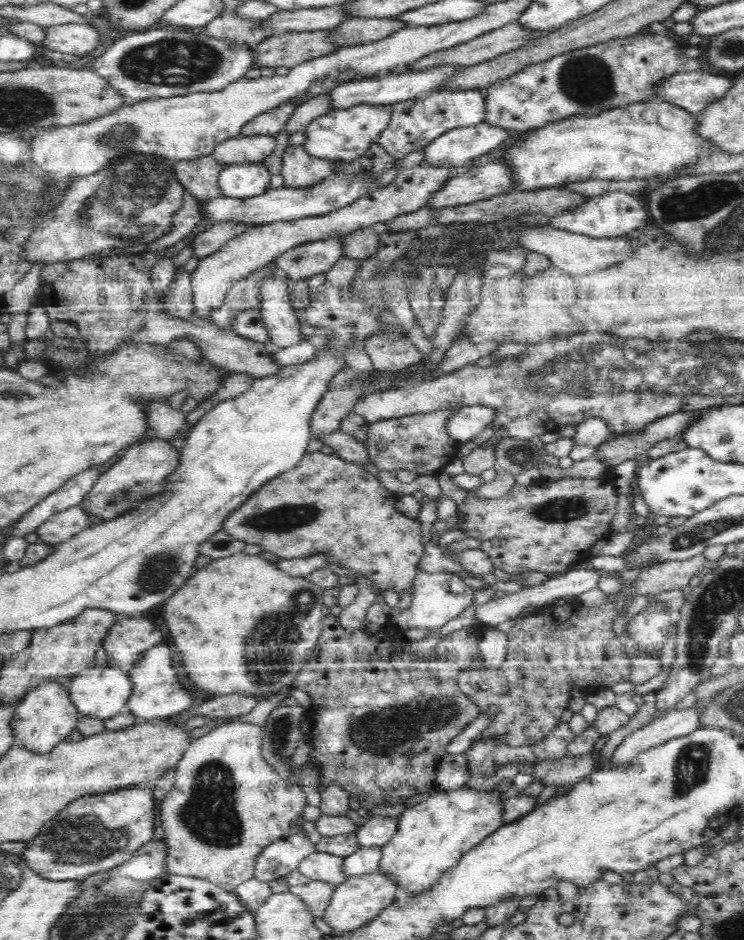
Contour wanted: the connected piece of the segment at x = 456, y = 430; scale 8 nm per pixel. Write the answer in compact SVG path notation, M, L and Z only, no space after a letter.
M466 406L458 410L456 414L452 414L445 427L454 440L464 443L482 432L494 418L496 418L496 411L488 406Z

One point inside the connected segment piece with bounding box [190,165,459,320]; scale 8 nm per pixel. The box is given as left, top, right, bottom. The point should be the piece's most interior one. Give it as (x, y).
(214, 276)

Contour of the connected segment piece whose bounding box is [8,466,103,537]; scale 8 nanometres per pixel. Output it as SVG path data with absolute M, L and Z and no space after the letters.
M96 466L72 476L64 486L49 494L26 514L22 514L15 521L16 528L8 536L23 537L27 532L35 532L38 526L54 513L78 506L86 498L88 492L98 482L102 474L102 466Z

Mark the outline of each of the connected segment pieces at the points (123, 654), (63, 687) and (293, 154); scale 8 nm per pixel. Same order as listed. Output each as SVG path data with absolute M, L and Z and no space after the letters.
M121 616L107 631L103 639L103 648L108 654L109 664L115 664L127 672L132 670L145 650L162 643L162 640L162 632L150 620L141 616Z
M46 681L26 693L15 706L15 713L12 715L10 724L15 746L39 756L52 753L61 742L66 740L66 736L72 730L77 729L80 716L67 692L67 684Z
M288 145L282 162L283 184L291 189L313 188L335 174L334 161L311 157L303 145Z

